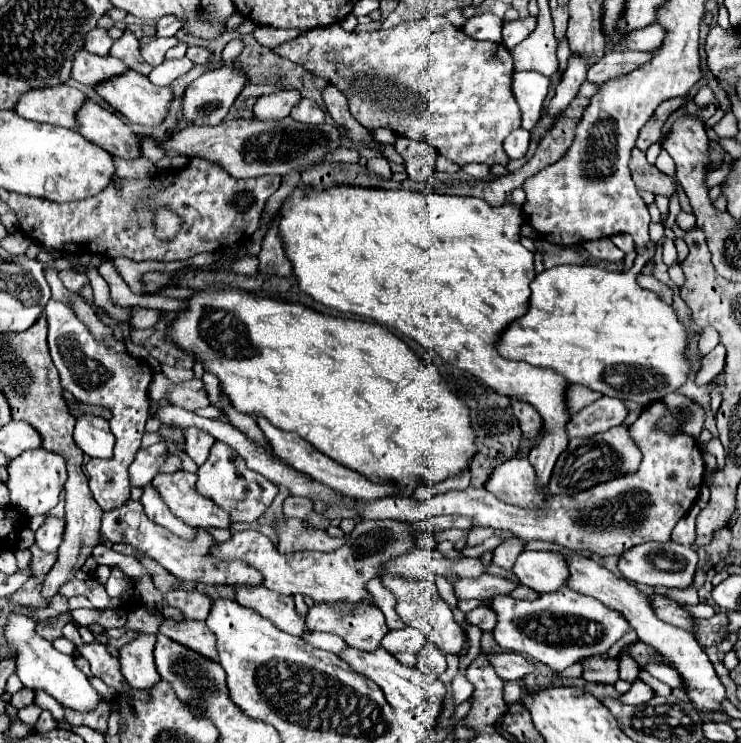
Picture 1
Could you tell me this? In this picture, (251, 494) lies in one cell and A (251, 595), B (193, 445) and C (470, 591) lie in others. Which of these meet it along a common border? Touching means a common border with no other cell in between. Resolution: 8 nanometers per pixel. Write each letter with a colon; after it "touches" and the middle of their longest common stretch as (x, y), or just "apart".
A: apart
B: touches (209, 454)
C: apart

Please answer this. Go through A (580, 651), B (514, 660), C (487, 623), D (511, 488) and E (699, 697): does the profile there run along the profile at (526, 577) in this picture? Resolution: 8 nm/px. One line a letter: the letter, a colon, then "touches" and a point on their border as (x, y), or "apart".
A: touches (552, 591)
B: apart
C: apart
D: apart
E: touches (566, 565)

